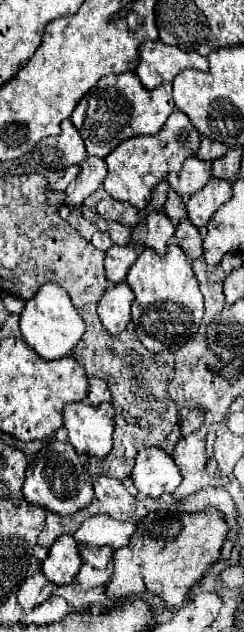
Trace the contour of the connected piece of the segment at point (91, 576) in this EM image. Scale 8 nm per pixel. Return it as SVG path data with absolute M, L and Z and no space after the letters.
M82 564L80 568L80 574L76 576L76 582L88 590L88 588L94 588L94 586L100 586L100 584L108 584L108 578L112 576L112 564L106 568L106 570L96 570L88 564Z

